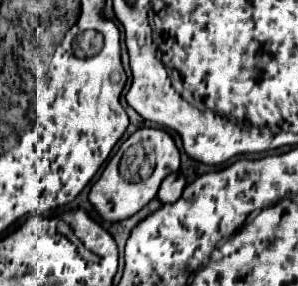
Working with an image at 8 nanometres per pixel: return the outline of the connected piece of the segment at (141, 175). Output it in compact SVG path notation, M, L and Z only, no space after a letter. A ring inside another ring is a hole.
M139 128L135 130L109 160L99 180L91 186L89 200L95 210L109 222L125 220L139 212L151 198L155 198L159 184L165 176L179 170L179 148L169 132L161 128Z

